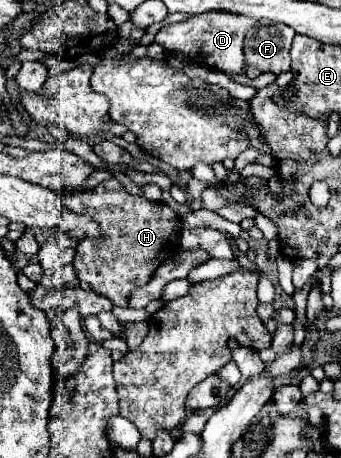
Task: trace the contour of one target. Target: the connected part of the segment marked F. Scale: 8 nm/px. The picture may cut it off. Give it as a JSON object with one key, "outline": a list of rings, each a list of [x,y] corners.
{"outline":[[[256,22],[250,28],[250,34],[246,34],[246,62],[250,62],[250,70],[246,70],[246,74],[250,78],[256,78],[262,72],[282,74],[290,70],[290,46],[294,34],[296,34],[294,30],[278,22]]]}

